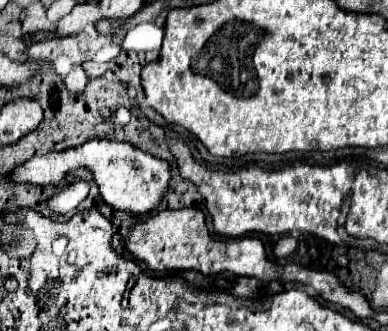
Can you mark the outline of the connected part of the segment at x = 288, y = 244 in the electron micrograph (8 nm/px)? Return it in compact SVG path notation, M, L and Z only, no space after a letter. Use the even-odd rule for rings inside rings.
M284 236L284 238L280 238L280 242L276 244L274 254L276 254L276 258L284 258L284 256L288 256L294 248L296 248L296 240L294 240L292 236Z

